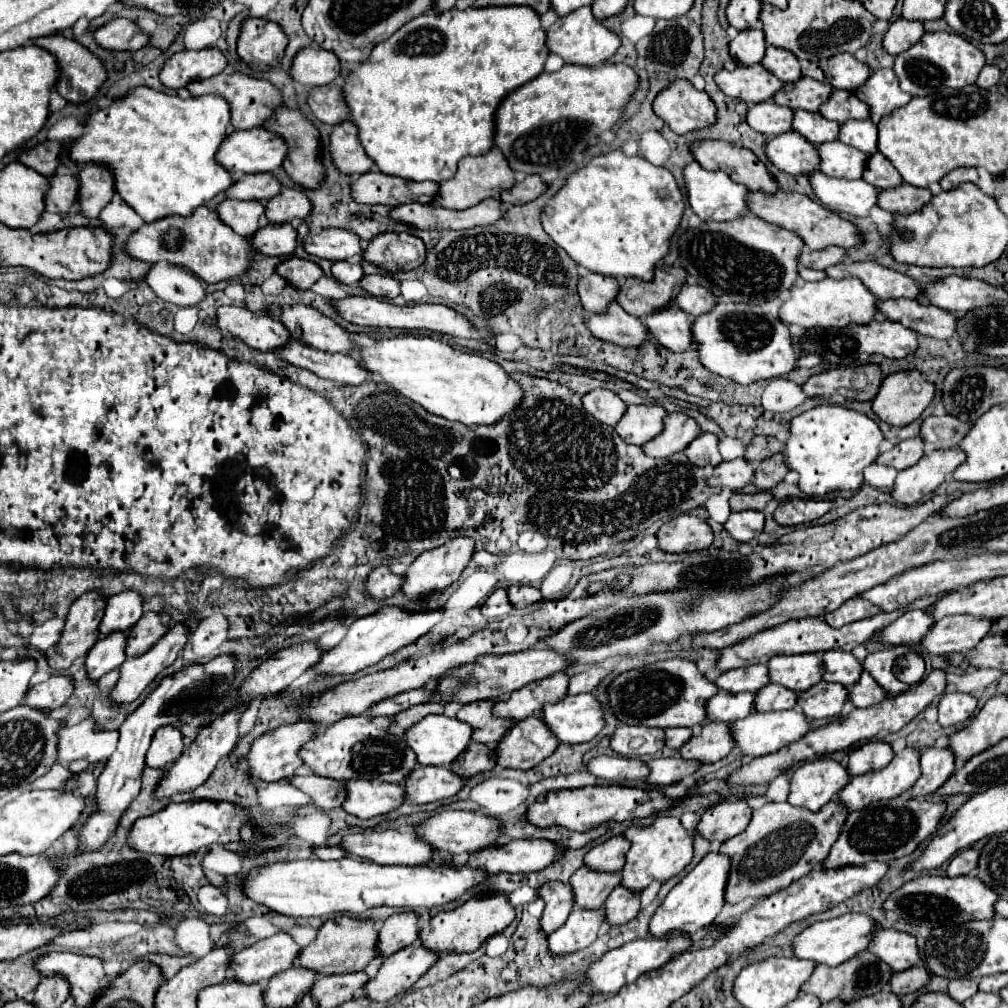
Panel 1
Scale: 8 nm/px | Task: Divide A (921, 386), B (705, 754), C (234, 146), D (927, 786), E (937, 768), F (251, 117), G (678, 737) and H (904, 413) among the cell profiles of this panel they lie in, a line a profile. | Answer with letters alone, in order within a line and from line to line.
A H
B
C
D E
F
G

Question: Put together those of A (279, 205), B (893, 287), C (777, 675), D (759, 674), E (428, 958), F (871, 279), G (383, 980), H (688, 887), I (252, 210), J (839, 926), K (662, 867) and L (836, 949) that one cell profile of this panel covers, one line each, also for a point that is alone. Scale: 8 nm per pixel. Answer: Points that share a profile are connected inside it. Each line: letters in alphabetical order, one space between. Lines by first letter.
A
B F
C
D
E G
H
I
J L
K

